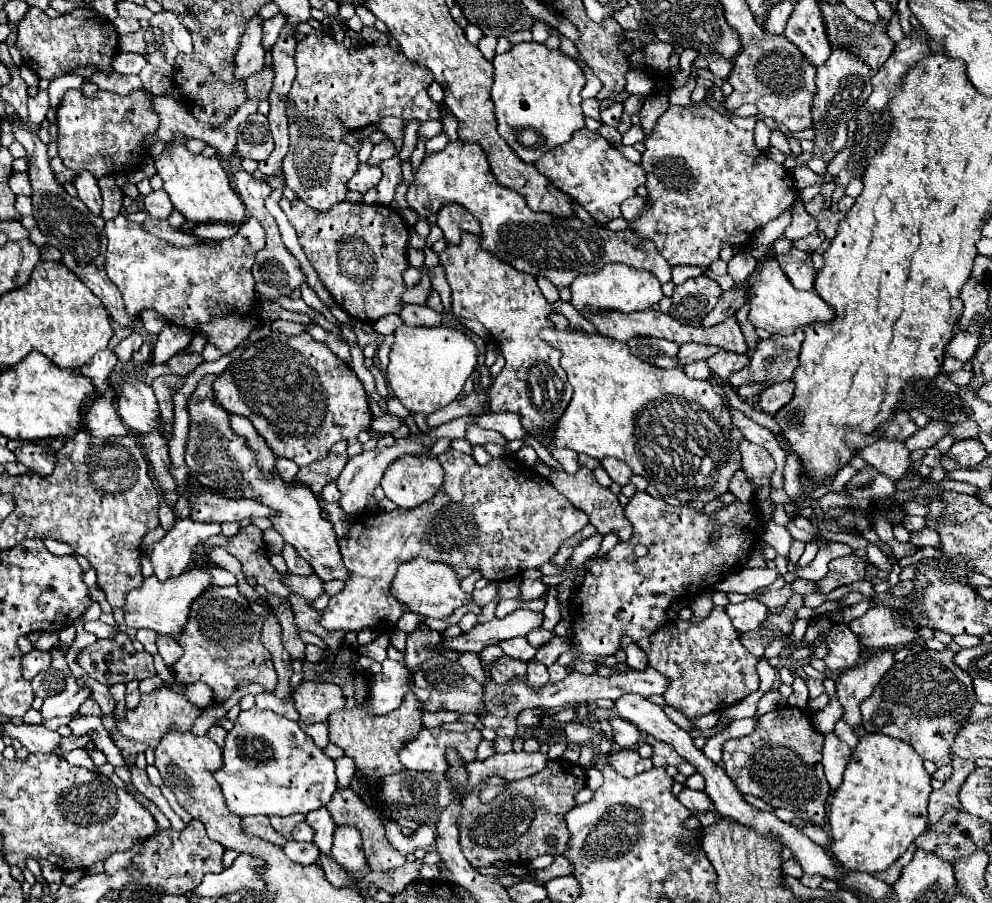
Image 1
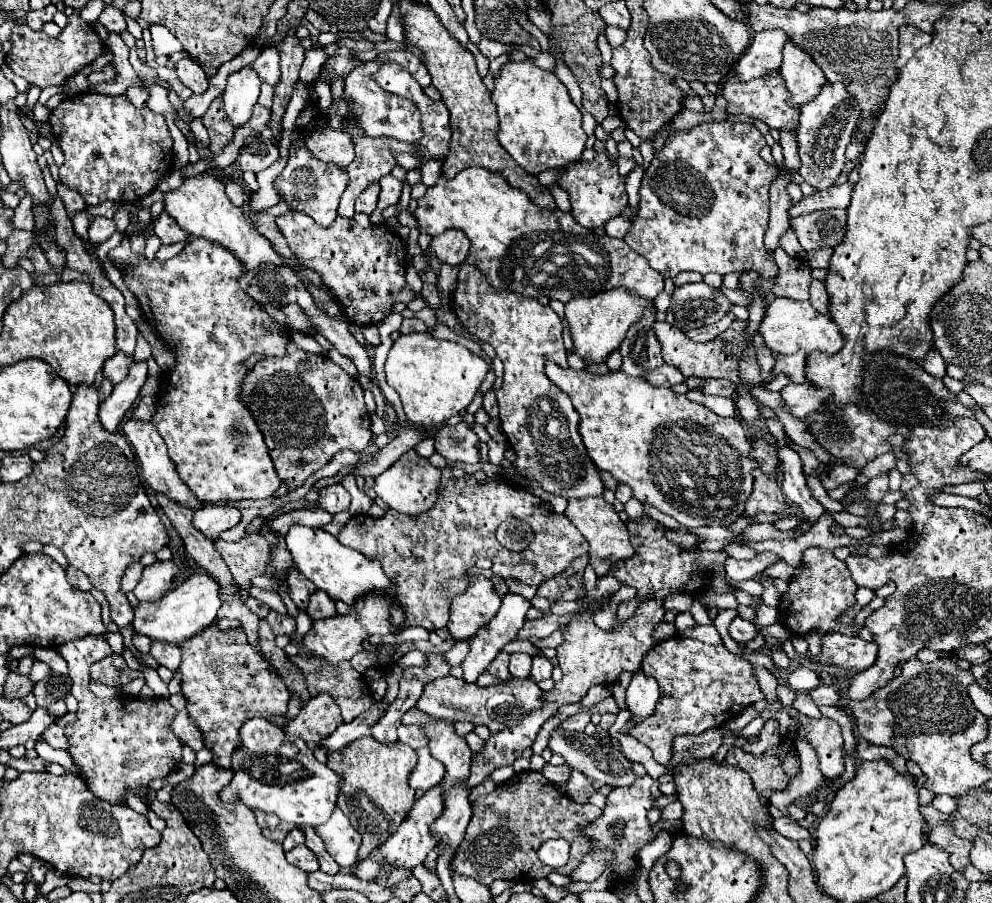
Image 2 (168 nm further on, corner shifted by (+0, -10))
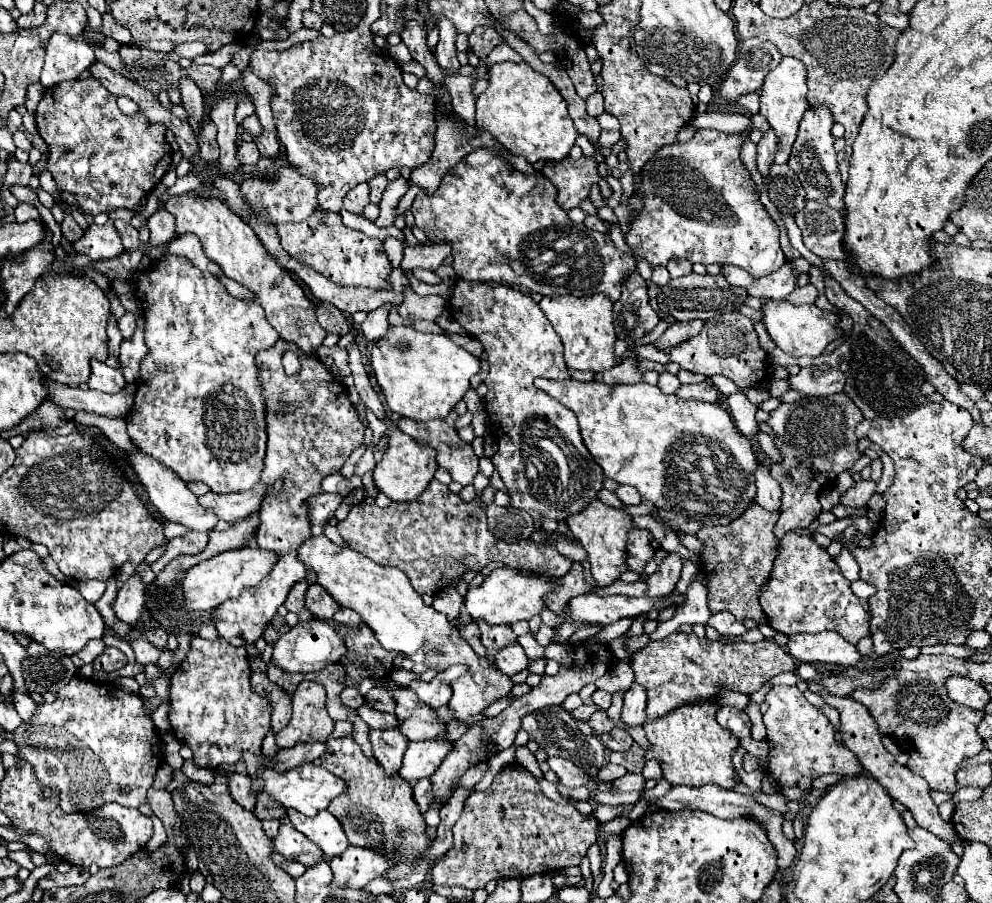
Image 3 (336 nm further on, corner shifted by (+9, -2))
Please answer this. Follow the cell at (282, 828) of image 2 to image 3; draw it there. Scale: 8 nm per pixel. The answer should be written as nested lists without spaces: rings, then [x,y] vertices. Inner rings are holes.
[[[259,793],[253,813],[255,813],[257,819],[283,819],[285,817],[285,807],[281,803],[277,803],[271,795]]]

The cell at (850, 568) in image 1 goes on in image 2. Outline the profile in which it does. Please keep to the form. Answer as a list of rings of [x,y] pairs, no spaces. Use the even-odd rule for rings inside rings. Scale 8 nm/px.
[[[816,547],[808,559],[808,567],[798,575],[798,577],[792,577],[790,581],[790,589],[782,595],[782,603],[780,603],[780,623],[790,629],[794,635],[804,635],[804,633],[810,633],[810,631],[838,631],[838,633],[844,633],[844,635],[856,635],[858,629],[854,629],[854,625],[840,625],[836,623],[836,617],[850,605],[856,603],[854,595],[856,595],[856,589],[858,585],[852,581],[850,577],[850,569],[846,567],[844,561],[838,561],[830,549],[822,549],[822,547]]]

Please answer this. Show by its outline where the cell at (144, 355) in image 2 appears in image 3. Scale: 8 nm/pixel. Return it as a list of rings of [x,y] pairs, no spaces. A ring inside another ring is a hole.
[[[125,313],[125,315],[119,319],[117,325],[119,325],[123,337],[129,339],[129,337],[133,335],[133,331],[135,331],[135,315],[133,315],[133,313]]]

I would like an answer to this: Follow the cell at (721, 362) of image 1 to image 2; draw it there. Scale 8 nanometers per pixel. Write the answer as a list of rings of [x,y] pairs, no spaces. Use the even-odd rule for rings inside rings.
[[[706,379],[702,385],[702,393],[732,397],[736,393],[736,387],[734,387],[734,383],[730,383],[730,379]]]

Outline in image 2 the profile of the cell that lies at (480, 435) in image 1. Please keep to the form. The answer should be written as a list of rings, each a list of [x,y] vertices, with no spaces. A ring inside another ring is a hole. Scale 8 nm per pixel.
[[[458,423],[454,427],[442,425],[436,433],[436,453],[448,461],[474,463],[474,451],[478,449],[480,439],[470,431],[468,423]]]

